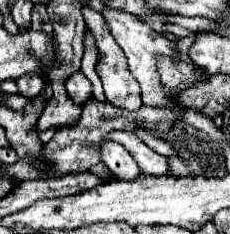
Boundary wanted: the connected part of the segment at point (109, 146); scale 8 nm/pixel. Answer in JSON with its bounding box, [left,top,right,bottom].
[100,139,140,179]

